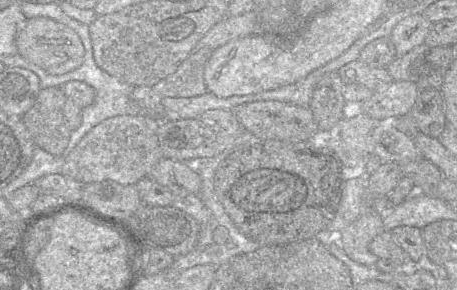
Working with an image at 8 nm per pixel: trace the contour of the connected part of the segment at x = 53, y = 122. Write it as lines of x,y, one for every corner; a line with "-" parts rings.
60,87
41,88
33,106
22,116
35,146
54,156
63,153
72,132
63,115
66,99

